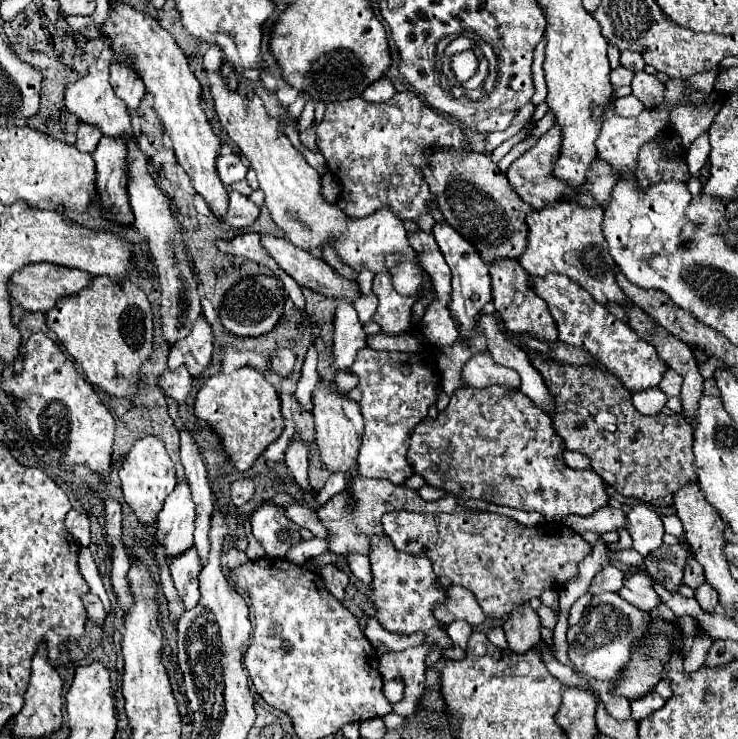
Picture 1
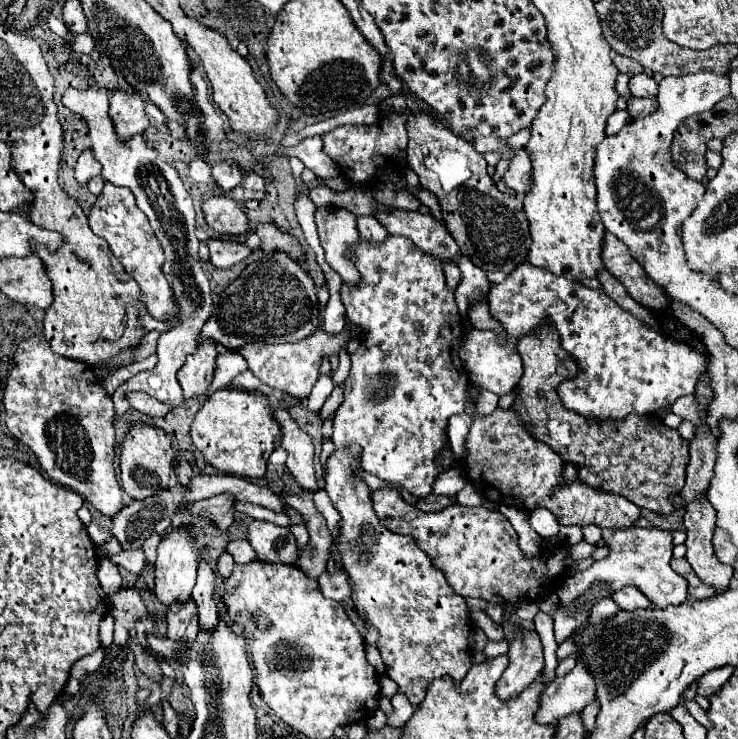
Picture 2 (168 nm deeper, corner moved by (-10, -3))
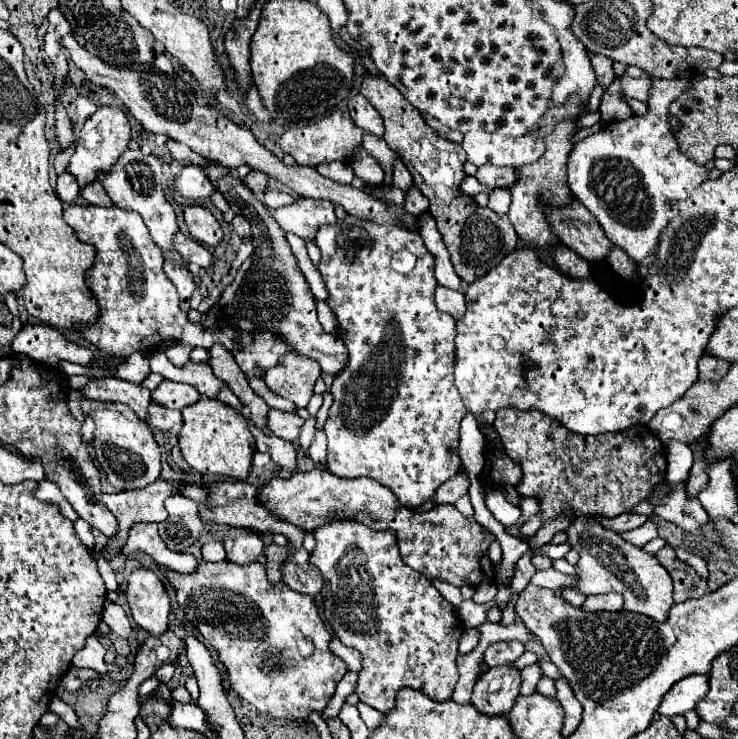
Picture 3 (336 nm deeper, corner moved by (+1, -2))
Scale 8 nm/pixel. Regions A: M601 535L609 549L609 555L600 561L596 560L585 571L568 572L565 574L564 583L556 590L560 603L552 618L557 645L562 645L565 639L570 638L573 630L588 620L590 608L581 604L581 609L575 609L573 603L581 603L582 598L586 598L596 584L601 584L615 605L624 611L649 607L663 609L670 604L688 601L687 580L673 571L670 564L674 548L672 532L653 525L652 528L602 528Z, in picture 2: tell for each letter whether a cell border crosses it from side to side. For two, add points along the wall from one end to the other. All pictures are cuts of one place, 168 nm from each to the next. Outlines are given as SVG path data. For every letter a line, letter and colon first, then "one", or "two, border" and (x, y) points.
A: two, border (610, 596), (615, 590), (623, 586), (632, 585), (646, 597), (652, 606)

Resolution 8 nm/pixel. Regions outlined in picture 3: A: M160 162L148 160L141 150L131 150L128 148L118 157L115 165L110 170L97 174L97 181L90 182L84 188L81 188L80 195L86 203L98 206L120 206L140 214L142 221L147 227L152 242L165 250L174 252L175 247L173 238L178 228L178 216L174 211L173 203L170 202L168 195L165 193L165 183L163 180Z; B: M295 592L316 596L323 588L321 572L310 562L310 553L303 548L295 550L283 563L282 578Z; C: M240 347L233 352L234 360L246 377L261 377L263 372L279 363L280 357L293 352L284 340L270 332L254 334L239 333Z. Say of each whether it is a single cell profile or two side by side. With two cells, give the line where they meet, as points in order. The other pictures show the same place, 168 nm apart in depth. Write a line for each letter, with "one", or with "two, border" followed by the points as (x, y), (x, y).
A: two, border (97, 181), (100, 182), (113, 204)
B: one
C: one

